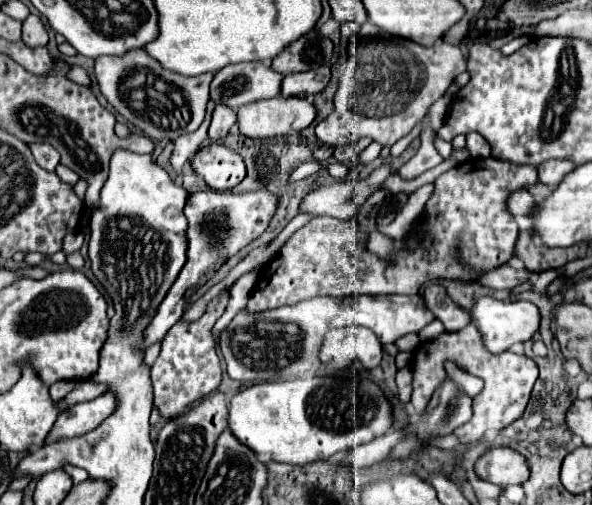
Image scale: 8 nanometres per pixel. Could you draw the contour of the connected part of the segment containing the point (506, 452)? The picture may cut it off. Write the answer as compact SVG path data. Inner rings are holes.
M508 447L486 449L478 457L474 471L480 479L502 487L512 483L524 483L528 479L526 459L522 459L522 455L518 455L516 451L510 451Z

